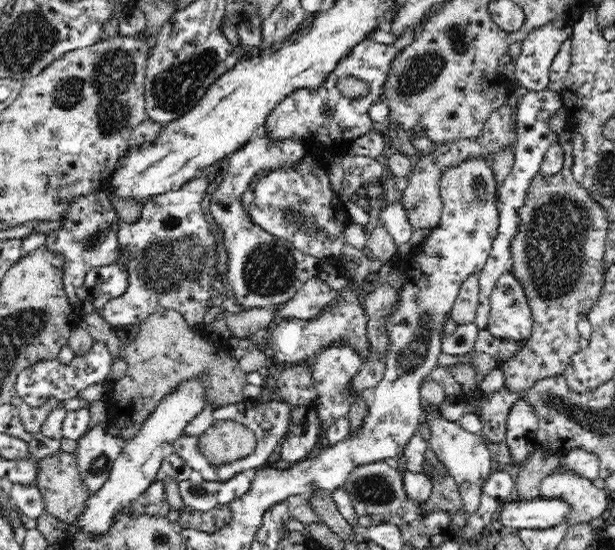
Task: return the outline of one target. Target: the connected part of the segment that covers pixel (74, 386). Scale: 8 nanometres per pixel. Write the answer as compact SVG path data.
M94 341L93 347L82 356L75 356L69 365L62 364L58 359L42 359L33 365L27 366L16 379L16 390L23 401L32 408L43 409L47 401L56 400L57 405L62 401L73 400L79 395L81 389L89 385L106 381L107 374L111 371L113 355L108 346L101 341Z

